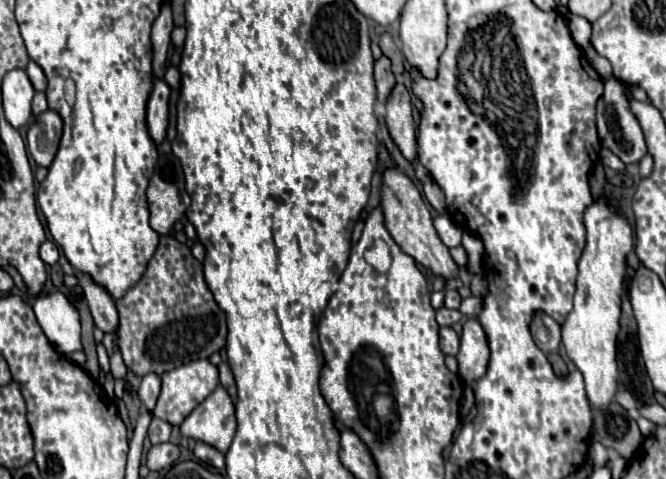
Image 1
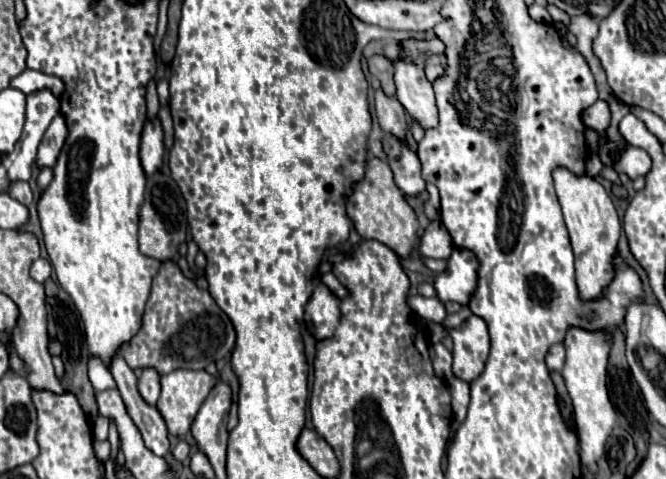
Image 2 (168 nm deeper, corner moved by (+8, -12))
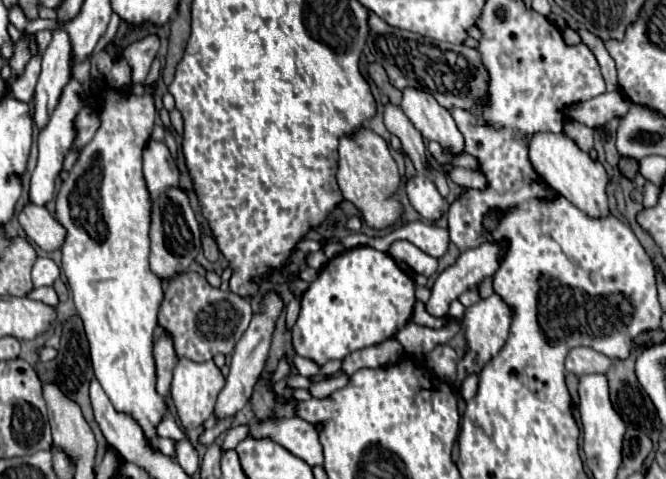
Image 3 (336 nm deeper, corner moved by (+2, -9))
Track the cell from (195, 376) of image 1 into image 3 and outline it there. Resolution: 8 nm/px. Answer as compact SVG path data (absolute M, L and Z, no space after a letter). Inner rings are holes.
M181 357L179 363L175 365L173 371L173 383L171 383L171 395L179 413L179 419L183 421L185 429L195 429L199 425L203 425L215 411L215 401L219 391L225 385L225 377L221 375L219 367L213 361L205 361L205 363L195 363L187 357Z

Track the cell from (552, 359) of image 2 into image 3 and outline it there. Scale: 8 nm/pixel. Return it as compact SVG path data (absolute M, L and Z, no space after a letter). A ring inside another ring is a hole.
M587 347L571 349L571 353L567 355L567 361L565 361L567 371L575 373L575 375L607 373L609 365L611 365L609 357L605 357L601 353L595 353L593 349L587 349Z

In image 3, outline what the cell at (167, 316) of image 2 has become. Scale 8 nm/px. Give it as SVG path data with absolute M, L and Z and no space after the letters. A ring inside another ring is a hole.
M183 273L165 287L165 297L159 309L159 323L175 341L175 351L179 357L189 357L193 361L209 361L217 353L229 355L245 333L251 321L253 309L247 297L225 293L207 283L199 273Z

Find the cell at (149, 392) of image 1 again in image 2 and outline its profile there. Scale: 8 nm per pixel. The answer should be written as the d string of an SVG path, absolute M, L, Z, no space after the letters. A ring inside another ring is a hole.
M145 368L145 370L141 372L141 376L139 376L137 388L139 388L141 398L143 398L149 406L155 406L155 402L157 402L157 398L159 398L159 390L161 390L161 386L159 386L159 374L153 372L153 368Z

